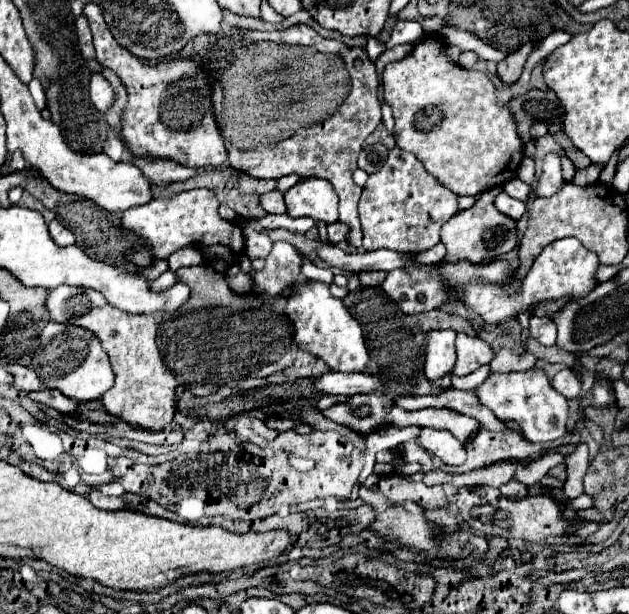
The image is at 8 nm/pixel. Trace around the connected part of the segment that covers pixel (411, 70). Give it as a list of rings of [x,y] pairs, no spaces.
[[[429,35],[421,39],[409,55],[401,61],[393,61],[383,71],[383,101],[393,109],[395,129],[393,135],[415,135],[415,145],[409,149],[425,169],[447,185],[457,195],[477,195],[491,187],[507,183],[523,161],[523,143],[517,135],[517,123],[509,105],[497,103],[497,87],[483,71],[463,69],[447,55],[443,37]]]

